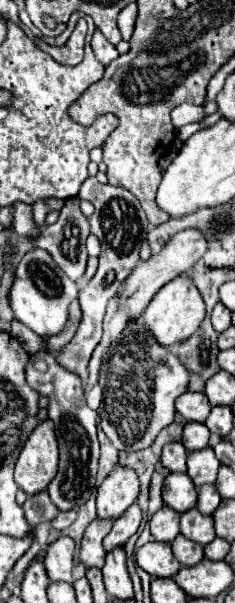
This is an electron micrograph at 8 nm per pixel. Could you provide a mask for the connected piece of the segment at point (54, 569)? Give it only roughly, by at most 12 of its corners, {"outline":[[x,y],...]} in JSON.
{"outline":[[74,540],[50,542],[44,566],[50,580],[74,582]]}

